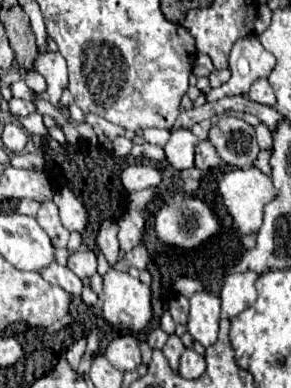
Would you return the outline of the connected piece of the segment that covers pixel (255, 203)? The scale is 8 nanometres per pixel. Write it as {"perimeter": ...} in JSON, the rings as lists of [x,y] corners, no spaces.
{"perimeter":[[[255,166],[227,172],[219,180],[219,192],[241,234],[259,230],[263,222],[263,206],[275,198],[275,186],[271,178]]]}

